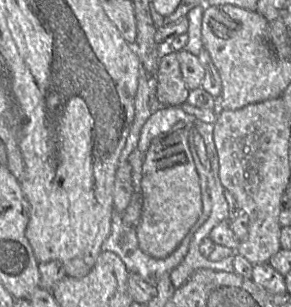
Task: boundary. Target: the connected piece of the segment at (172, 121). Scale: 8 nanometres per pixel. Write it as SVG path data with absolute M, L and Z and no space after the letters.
M180 106L164 107L150 115L140 130L137 147L128 157L132 167L133 182L137 190L141 178L142 155L147 150L150 141L172 128L191 126L194 120L196 120L195 117L186 113Z

